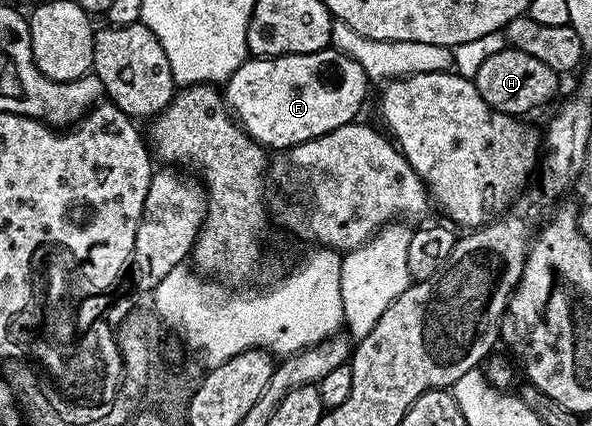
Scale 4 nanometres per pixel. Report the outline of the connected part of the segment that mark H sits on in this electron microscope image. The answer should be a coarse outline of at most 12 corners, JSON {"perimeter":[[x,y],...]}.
{"perimeter":[[509,46],[473,78],[488,106],[519,118],[558,92],[552,66]]}

